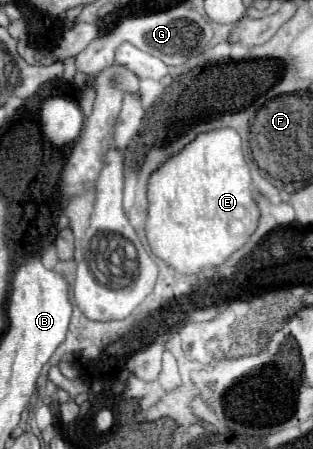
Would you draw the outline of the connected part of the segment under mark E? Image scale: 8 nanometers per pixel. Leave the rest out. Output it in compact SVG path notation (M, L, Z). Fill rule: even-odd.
M212 129L196 135L186 147L168 157L164 163L152 171L148 179L148 221L146 221L146 237L152 253L166 261L180 273L198 273L206 267L216 267L228 259L234 251L238 251L248 237L254 233L258 225L258 207L252 201L252 179L250 167L246 165L242 153L240 135L230 129Z

